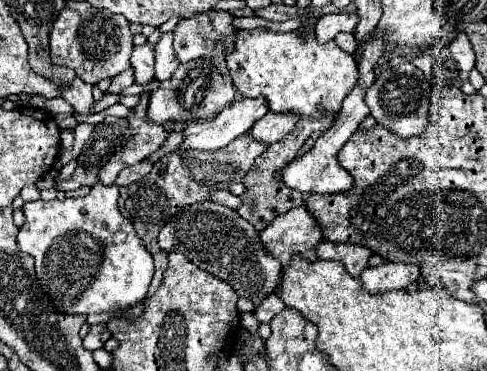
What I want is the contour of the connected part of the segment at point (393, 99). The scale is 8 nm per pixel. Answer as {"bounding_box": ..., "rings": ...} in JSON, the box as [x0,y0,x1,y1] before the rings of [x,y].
{"bounding_box":[366,62,432,138],"rings":[[[402,62],[396,68],[386,68],[380,72],[380,76],[366,92],[366,104],[378,124],[390,128],[394,134],[402,138],[412,138],[412,136],[420,136],[428,124],[426,116],[428,116],[430,92],[432,86],[426,80],[426,76],[414,64]]]}

